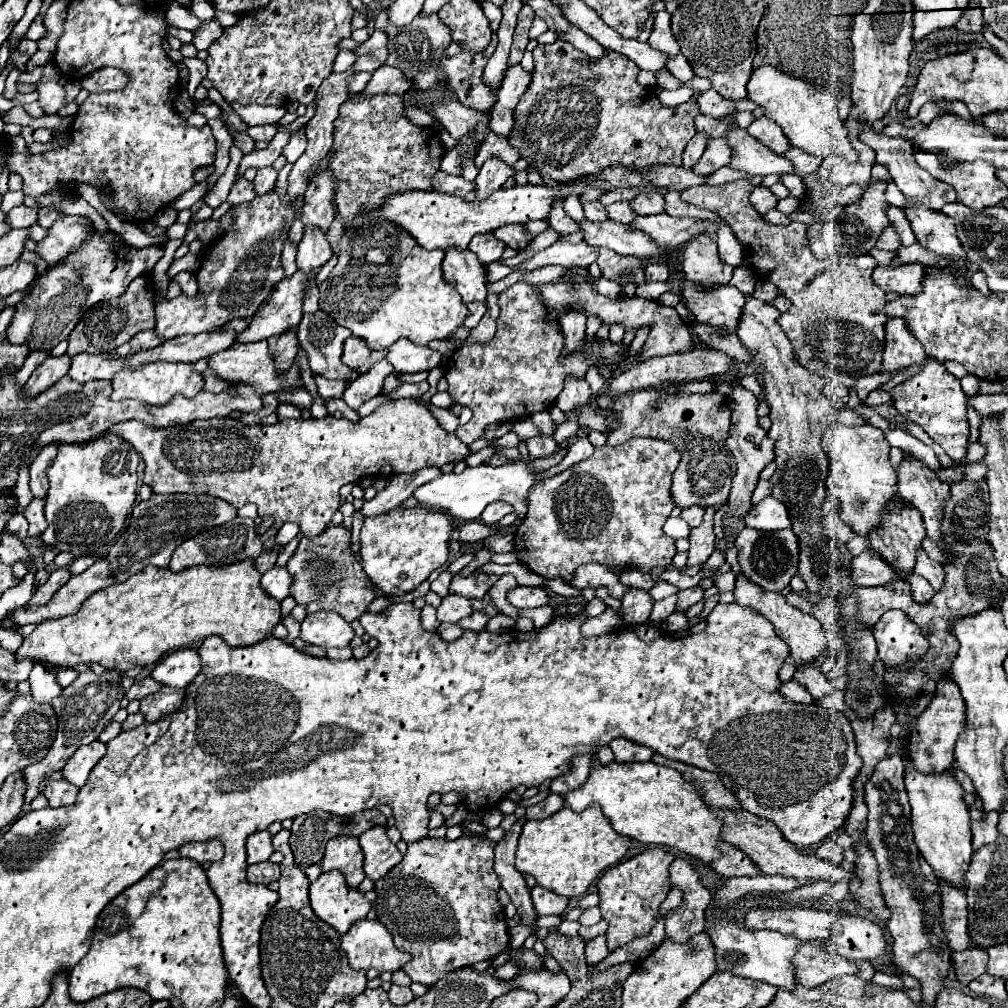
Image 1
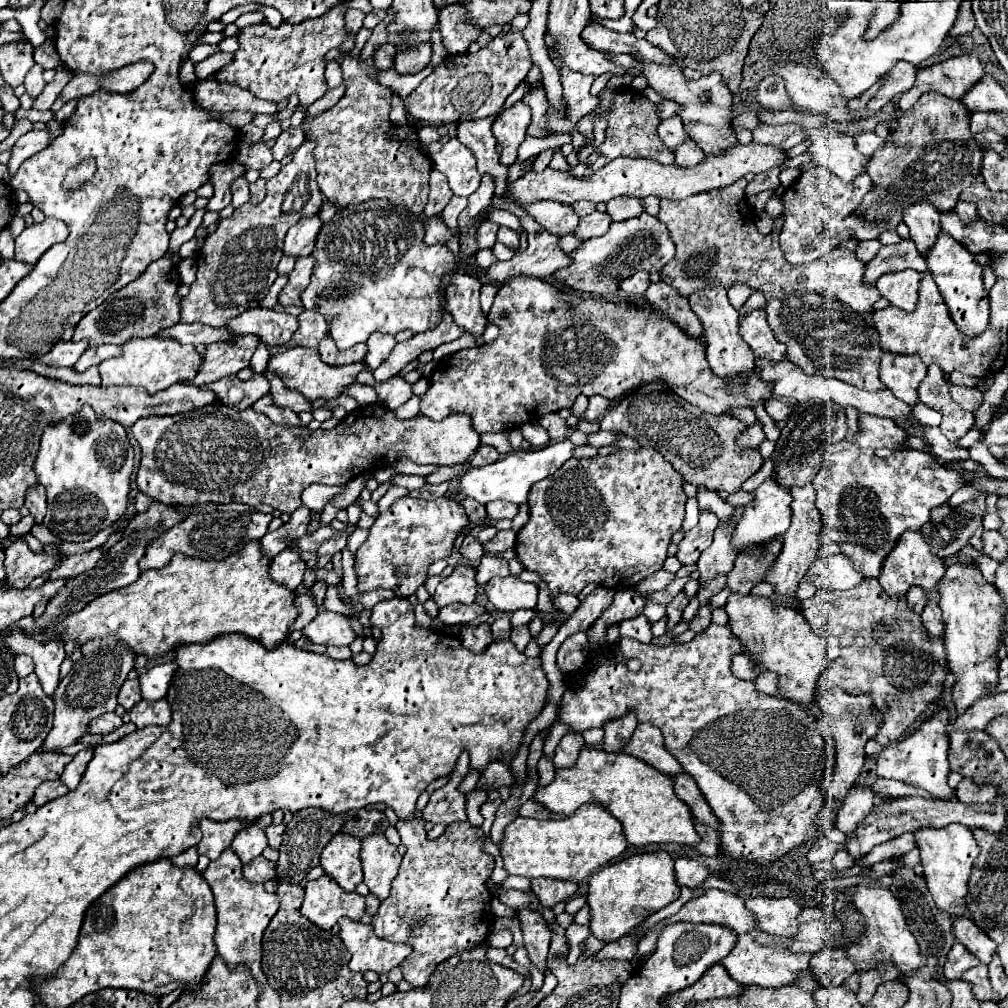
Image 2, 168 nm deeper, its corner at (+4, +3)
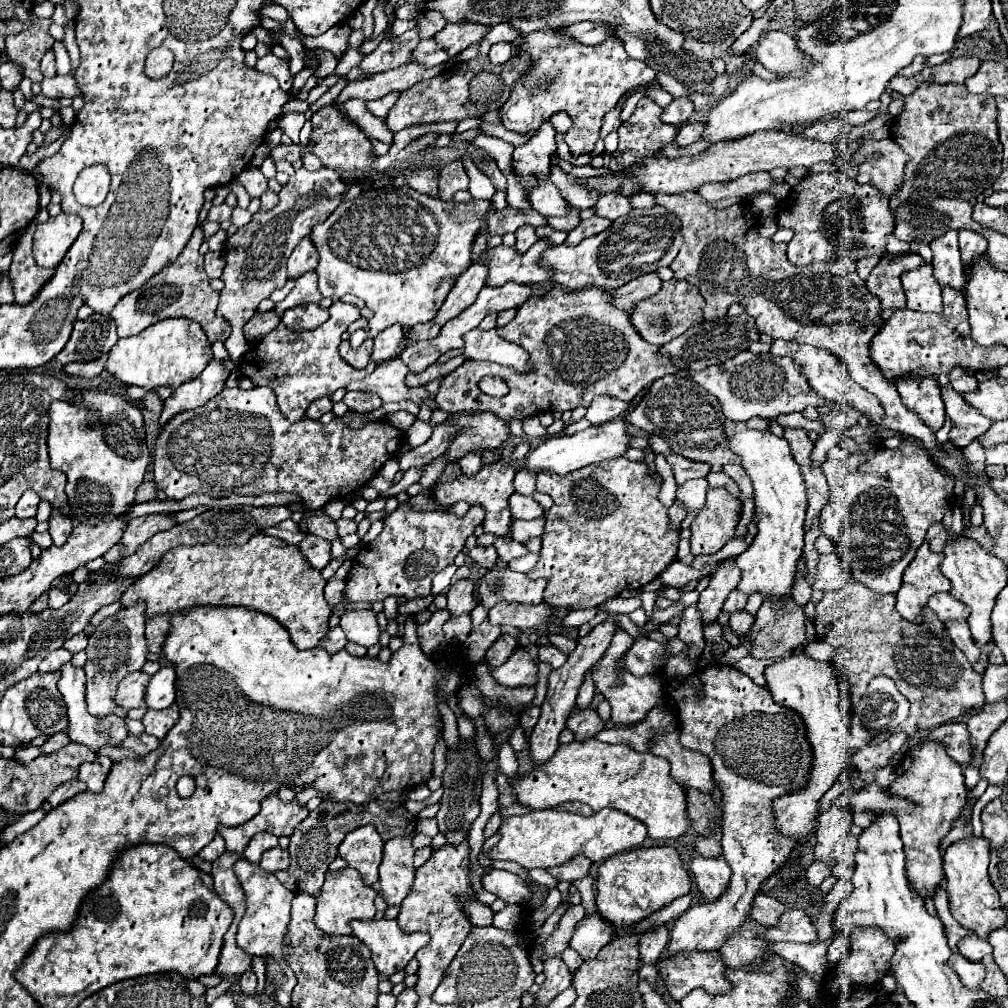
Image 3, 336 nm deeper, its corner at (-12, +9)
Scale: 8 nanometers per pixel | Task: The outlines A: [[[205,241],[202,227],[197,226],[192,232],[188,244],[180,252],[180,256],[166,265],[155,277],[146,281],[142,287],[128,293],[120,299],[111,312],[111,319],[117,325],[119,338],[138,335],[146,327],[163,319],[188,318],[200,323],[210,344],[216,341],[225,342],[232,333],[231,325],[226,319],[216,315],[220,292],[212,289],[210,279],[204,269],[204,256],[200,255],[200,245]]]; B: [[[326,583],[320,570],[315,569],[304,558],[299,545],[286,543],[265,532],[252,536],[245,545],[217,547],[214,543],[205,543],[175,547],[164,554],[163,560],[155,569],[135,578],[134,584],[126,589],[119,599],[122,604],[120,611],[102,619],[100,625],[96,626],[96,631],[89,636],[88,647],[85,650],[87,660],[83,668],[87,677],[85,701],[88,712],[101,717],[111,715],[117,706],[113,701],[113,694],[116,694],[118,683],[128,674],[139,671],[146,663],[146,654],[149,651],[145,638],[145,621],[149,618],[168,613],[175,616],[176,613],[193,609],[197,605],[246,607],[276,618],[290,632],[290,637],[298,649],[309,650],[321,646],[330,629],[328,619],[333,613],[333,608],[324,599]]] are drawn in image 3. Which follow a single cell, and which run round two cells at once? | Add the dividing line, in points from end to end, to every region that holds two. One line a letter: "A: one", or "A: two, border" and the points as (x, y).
A: one
B: two, border (122, 608), (141, 599), (145, 605), (144, 613), (147, 619)

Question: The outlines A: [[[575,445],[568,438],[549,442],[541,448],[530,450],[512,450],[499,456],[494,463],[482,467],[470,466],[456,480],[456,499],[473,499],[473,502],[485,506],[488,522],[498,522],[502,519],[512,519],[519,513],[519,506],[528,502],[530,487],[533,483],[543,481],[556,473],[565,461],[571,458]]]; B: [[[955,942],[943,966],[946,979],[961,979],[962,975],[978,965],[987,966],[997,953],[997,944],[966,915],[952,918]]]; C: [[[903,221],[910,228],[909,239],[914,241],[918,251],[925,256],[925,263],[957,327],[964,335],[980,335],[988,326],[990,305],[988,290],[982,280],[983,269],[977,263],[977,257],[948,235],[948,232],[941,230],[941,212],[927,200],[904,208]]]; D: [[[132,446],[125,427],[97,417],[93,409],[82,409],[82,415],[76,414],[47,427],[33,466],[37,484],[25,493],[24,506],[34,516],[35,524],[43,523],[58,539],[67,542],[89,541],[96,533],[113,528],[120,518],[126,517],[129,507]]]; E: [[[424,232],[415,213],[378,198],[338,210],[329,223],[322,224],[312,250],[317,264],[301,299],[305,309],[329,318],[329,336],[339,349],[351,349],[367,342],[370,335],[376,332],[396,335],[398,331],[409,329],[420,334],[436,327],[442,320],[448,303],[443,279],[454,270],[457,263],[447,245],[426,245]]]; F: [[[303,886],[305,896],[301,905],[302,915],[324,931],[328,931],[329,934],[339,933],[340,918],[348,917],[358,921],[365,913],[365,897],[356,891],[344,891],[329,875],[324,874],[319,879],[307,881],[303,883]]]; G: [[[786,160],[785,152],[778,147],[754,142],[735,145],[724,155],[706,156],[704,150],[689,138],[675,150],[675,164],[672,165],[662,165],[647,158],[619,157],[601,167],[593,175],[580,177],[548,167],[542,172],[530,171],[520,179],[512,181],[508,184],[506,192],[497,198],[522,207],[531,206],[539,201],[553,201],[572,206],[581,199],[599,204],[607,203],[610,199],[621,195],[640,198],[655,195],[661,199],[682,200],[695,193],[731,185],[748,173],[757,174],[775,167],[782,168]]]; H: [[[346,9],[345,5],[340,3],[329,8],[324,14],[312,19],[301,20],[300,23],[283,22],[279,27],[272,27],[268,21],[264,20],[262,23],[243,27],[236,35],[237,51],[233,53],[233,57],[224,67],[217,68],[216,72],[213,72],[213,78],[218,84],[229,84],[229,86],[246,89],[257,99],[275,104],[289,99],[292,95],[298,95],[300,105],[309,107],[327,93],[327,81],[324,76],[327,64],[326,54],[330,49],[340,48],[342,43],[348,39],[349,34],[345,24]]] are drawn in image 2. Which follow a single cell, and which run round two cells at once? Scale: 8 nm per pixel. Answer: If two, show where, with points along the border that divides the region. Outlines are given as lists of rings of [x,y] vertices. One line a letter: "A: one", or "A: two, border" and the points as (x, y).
A: two, border (485, 506), (491, 500), (498, 499), (513, 502), (518, 506)
B: two, border (955, 942), (963, 944), (981, 963)
C: two, border (940, 229), (932, 244), (924, 252), (925, 255)
D: two, border (37, 484), (44, 488), (46, 496), (43, 522)
E: one
F: one
G: two, border (706, 156), (702, 162), (693, 166), (686, 167), (674, 164)
H: one

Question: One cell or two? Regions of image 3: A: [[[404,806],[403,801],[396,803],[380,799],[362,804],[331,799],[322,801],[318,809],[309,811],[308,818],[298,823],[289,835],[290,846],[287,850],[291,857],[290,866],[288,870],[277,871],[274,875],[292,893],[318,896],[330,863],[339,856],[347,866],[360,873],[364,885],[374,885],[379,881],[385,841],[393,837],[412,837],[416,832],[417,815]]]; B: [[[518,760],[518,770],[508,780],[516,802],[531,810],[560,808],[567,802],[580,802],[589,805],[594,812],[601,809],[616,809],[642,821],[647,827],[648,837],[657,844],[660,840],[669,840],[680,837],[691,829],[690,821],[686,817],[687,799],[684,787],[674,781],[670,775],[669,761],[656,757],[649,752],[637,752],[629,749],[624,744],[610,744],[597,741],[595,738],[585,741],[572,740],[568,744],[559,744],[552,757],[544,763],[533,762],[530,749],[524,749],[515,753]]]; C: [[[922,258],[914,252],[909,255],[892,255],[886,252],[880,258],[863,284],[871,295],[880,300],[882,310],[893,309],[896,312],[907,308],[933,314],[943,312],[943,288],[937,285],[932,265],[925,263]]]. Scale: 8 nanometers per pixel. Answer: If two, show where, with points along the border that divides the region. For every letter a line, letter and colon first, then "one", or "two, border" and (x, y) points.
A: two, border (384, 841), (371, 824), (363, 824), (353, 828), (342, 839), (337, 846), (338, 855)
B: one
C: two, border (924, 263), (912, 270), (908, 270), (900, 277), (907, 307)

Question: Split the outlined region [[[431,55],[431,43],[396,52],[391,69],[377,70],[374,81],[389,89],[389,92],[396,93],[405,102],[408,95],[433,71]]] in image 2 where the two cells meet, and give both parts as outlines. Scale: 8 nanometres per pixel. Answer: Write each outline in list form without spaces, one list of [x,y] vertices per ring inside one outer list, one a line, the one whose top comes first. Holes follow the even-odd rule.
[[[423,43],[423,46],[412,50],[396,52],[391,70],[400,75],[415,75],[431,64],[431,55],[431,43]]]
[[[428,64],[425,69],[415,75],[400,75],[391,69],[377,70],[373,78],[376,83],[389,89],[389,92],[396,93],[399,99],[405,102],[408,95],[433,71],[433,68],[433,64]]]

